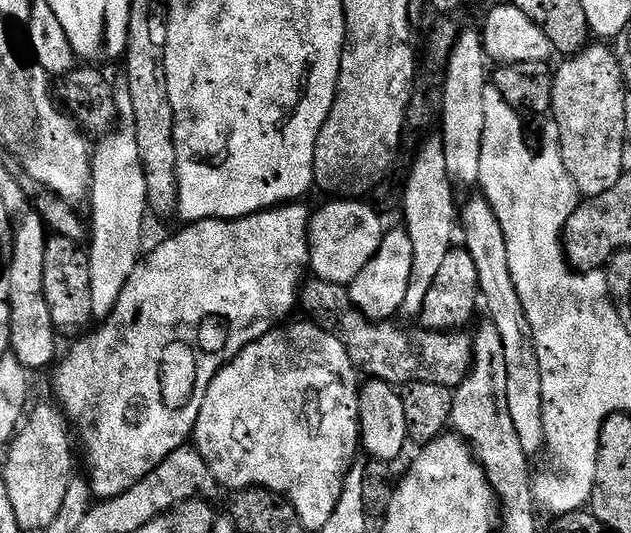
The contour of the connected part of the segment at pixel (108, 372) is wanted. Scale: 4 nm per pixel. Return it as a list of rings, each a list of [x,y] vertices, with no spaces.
[[[293,201],[278,207],[269,207],[268,210],[259,211],[257,215],[248,215],[245,219],[203,219],[200,223],[185,226],[185,231],[170,236],[165,243],[160,243],[152,252],[147,252],[146,258],[136,266],[134,273],[128,278],[128,284],[116,303],[115,311],[101,326],[105,327],[101,331],[93,330],[87,337],[81,338],[77,342],[81,343],[64,360],[59,360],[60,368],[59,363],[55,368],[59,406],[75,426],[77,423],[80,427],[92,427],[88,435],[88,463],[92,466],[90,486],[97,500],[113,499],[126,493],[135,483],[147,477],[163,459],[170,457],[170,453],[185,446],[196,430],[202,401],[217,371],[221,371],[225,363],[235,359],[249,343],[261,339],[277,325],[283,324],[292,310],[297,310],[302,284],[306,279],[306,268],[312,258],[312,250],[308,244],[308,224],[312,221],[313,212],[307,211],[304,205],[303,202]]]

